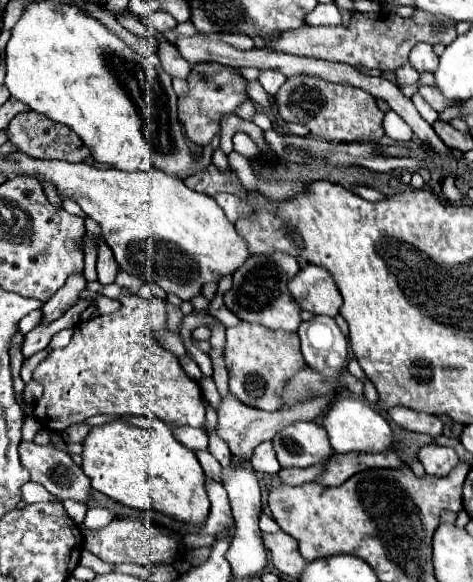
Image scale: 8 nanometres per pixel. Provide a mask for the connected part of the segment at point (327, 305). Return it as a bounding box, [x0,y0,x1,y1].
[289,265,341,317]

